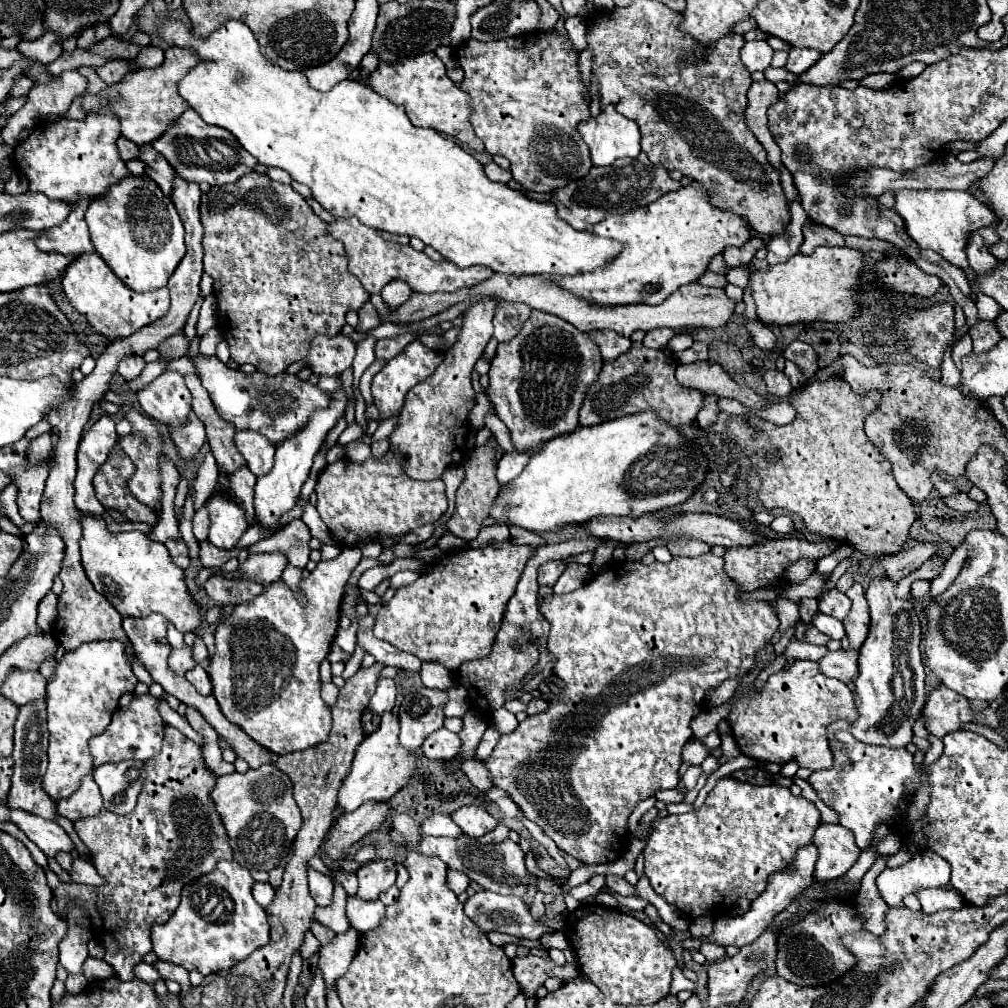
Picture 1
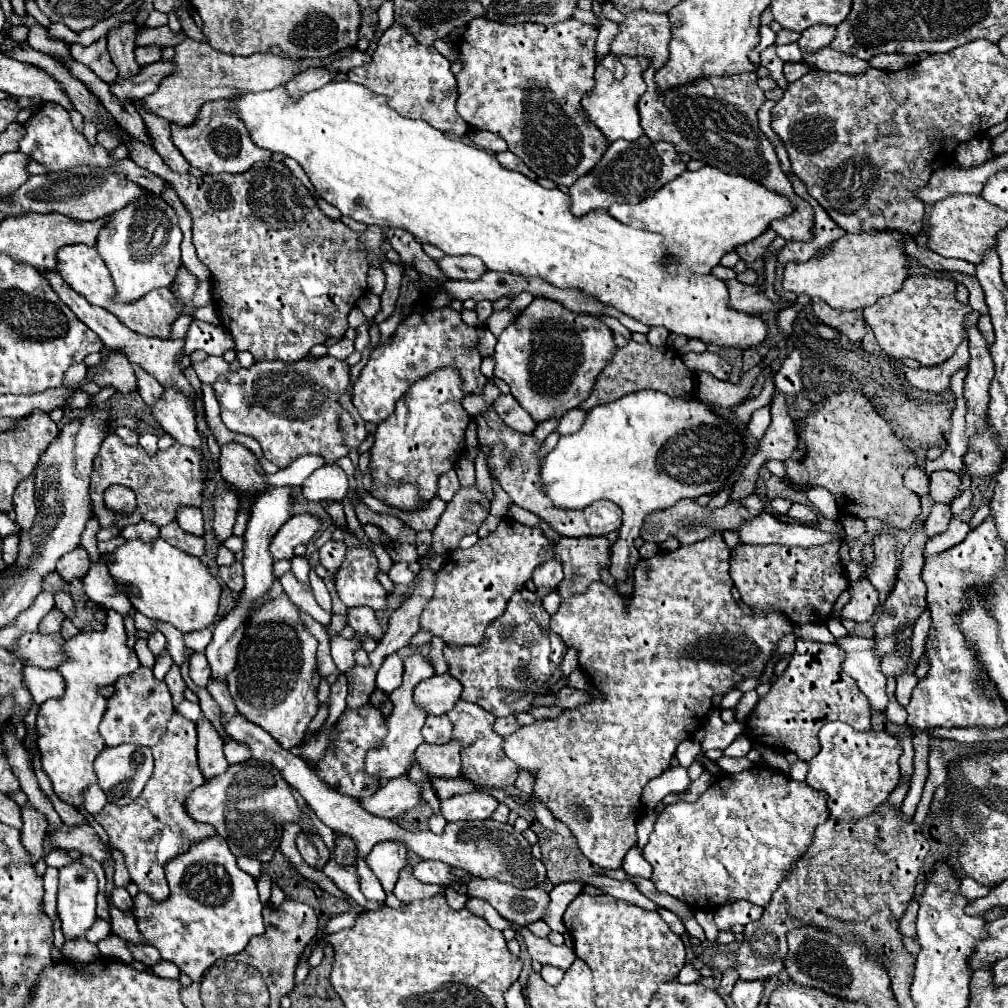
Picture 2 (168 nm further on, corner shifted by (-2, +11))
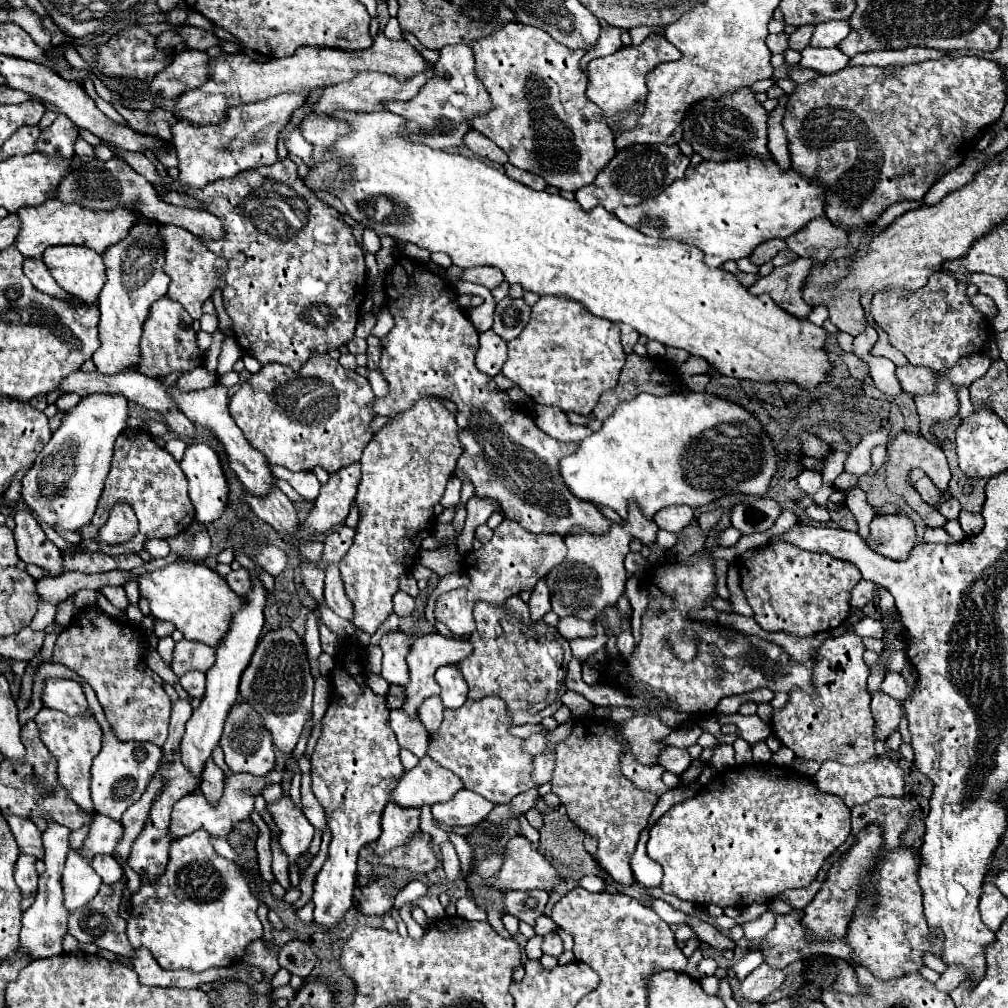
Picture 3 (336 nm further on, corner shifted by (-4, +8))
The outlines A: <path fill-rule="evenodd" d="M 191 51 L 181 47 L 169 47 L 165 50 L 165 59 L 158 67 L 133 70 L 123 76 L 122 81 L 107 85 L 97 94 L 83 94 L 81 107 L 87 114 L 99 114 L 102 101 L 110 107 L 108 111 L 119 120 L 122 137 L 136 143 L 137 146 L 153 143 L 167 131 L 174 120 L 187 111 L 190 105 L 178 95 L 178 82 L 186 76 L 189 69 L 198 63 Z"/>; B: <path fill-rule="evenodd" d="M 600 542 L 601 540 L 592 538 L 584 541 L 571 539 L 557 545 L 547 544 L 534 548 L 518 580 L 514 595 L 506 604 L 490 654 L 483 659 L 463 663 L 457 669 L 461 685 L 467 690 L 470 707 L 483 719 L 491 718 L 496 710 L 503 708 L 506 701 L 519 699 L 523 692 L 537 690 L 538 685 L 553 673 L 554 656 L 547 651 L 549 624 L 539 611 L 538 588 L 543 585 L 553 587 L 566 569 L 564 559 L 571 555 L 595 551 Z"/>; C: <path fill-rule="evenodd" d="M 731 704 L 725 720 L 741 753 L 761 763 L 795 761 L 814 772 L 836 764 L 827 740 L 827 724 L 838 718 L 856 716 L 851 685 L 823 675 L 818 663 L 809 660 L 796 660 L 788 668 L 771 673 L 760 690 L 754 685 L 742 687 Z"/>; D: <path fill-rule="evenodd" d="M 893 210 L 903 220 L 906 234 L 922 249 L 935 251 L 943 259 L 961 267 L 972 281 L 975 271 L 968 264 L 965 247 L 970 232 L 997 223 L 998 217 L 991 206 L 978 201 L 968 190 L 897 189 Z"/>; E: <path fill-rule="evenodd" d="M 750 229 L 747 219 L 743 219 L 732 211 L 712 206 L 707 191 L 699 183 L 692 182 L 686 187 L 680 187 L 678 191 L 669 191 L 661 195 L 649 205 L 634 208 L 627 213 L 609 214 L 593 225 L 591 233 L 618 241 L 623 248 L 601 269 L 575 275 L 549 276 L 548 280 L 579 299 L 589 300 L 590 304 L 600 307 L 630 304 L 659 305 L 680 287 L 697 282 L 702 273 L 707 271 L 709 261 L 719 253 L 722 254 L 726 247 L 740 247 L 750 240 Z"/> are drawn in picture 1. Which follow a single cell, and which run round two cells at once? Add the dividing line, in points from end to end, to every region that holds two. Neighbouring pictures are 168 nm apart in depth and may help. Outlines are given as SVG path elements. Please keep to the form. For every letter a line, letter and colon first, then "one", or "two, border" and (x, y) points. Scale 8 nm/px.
A: one
B: two, border (563, 560), (561, 558), (551, 559), (544, 562), (538, 568), (537, 583), (539, 585)
C: one
D: one
E: one

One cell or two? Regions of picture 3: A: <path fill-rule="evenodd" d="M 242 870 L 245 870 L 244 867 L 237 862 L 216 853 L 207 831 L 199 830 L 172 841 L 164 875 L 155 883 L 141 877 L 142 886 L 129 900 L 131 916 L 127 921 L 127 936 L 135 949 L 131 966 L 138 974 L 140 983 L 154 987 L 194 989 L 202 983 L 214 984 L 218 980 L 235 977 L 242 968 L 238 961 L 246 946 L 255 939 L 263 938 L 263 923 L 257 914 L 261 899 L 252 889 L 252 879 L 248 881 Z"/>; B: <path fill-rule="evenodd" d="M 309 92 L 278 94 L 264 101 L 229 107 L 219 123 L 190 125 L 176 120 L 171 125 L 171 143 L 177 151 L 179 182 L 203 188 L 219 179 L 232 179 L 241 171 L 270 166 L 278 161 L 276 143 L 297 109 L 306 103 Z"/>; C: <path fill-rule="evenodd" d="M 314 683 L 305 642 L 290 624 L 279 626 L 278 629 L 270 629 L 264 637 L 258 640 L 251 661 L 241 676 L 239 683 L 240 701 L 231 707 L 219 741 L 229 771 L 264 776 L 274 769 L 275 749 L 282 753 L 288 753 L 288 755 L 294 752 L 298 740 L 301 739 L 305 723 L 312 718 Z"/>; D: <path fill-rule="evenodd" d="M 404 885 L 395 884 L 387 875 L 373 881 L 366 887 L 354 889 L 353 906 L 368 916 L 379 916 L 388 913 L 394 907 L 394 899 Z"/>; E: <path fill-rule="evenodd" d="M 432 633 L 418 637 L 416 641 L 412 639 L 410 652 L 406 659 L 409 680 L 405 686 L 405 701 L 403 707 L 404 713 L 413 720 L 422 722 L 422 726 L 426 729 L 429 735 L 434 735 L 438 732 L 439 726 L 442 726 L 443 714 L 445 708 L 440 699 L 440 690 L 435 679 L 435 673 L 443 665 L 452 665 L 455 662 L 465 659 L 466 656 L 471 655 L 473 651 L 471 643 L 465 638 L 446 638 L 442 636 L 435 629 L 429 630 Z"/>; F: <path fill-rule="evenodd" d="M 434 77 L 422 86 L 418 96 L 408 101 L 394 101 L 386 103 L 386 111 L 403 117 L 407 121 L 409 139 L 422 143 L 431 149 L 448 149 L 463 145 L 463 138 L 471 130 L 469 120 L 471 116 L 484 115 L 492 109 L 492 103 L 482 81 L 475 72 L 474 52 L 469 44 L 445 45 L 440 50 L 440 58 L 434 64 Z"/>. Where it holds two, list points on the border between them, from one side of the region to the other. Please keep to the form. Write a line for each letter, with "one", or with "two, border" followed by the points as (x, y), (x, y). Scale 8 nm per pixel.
A: two, border (135, 950), (144, 947), (167, 969), (186, 968), (201, 972), (213, 967), (238, 964)
B: one
C: two, border (240, 701), (245, 701), (262, 720), (276, 748)
D: one
E: two, border (438, 695), (430, 695), (421, 703), (417, 709), (417, 717), (419, 719)
F: one

